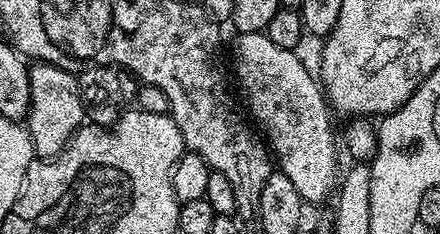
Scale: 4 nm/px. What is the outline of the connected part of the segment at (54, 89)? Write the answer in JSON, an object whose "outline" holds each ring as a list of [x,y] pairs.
{"outline":[[[34,62],[30,70],[30,114],[28,131],[34,143],[35,153],[42,158],[53,158],[66,147],[87,119],[86,108],[82,105],[82,92],[78,89],[75,73],[68,68],[57,68],[51,64]]]}

